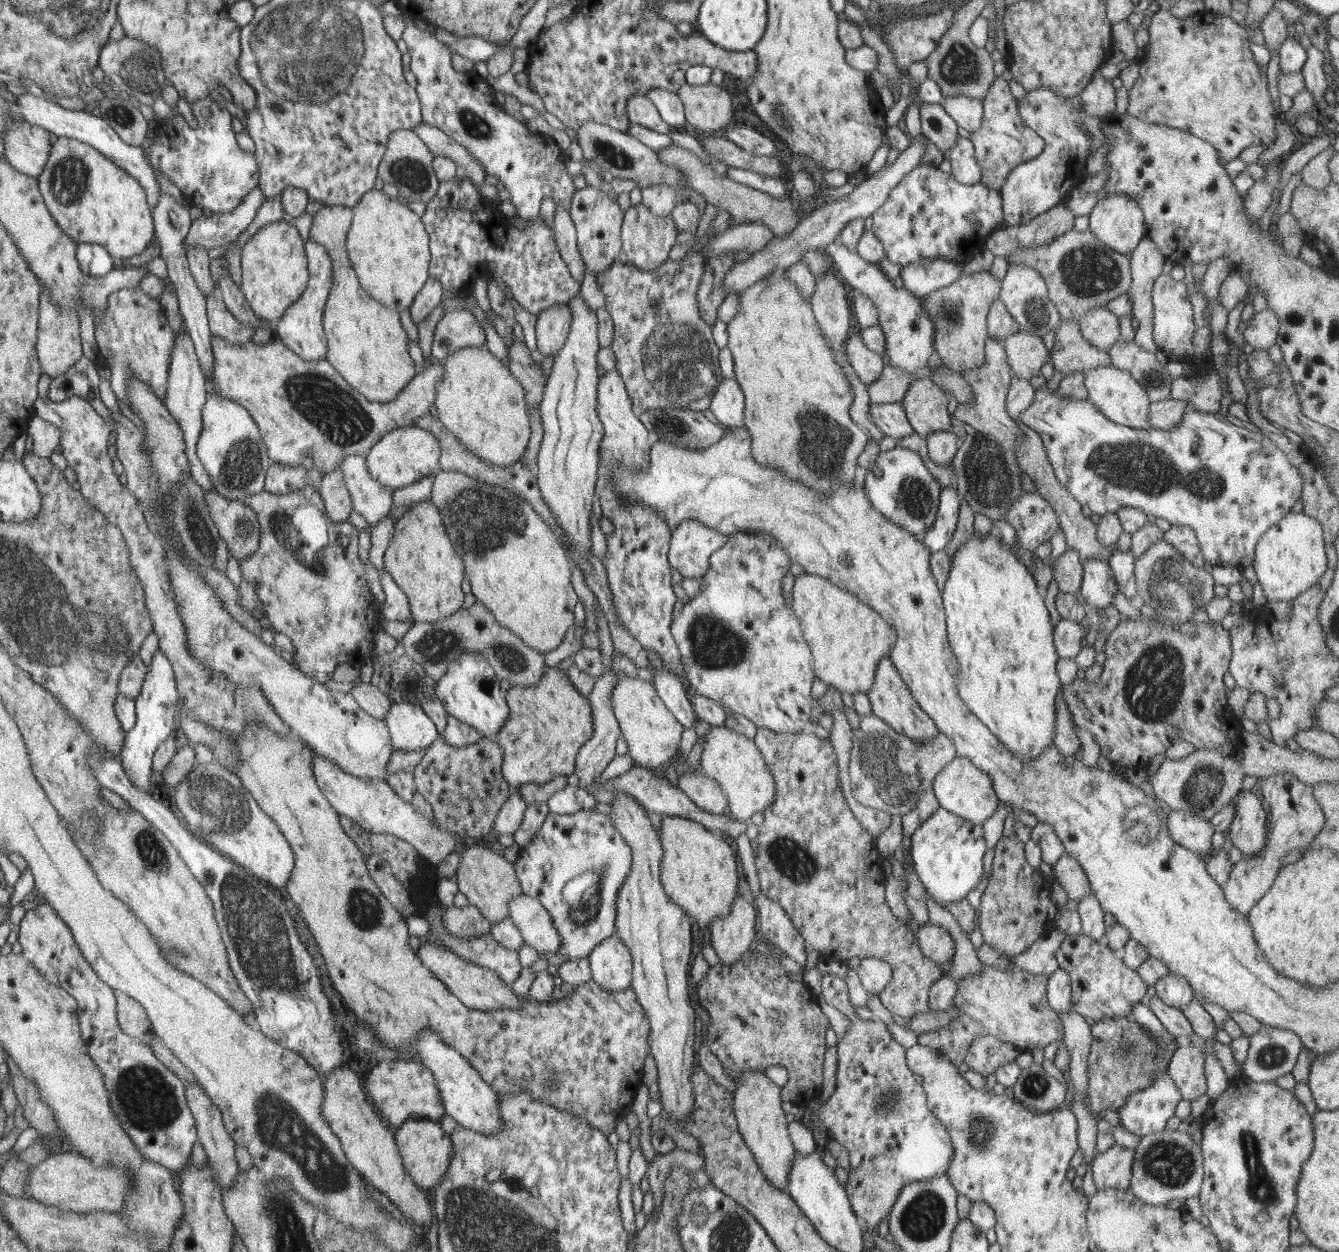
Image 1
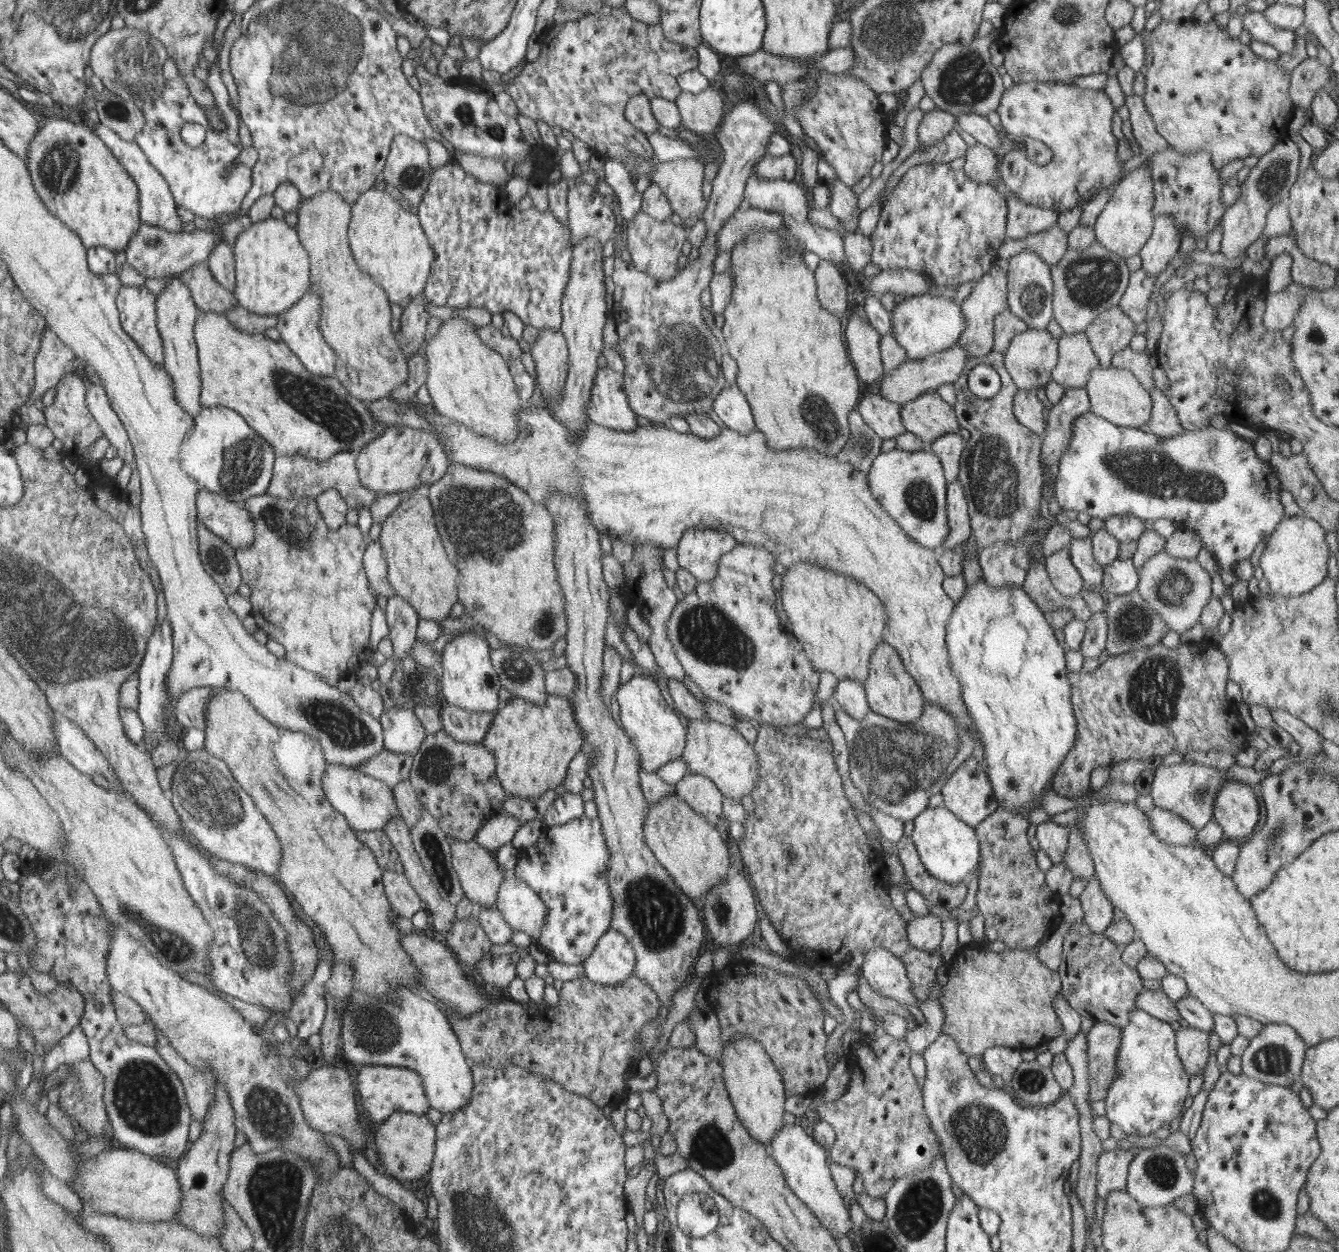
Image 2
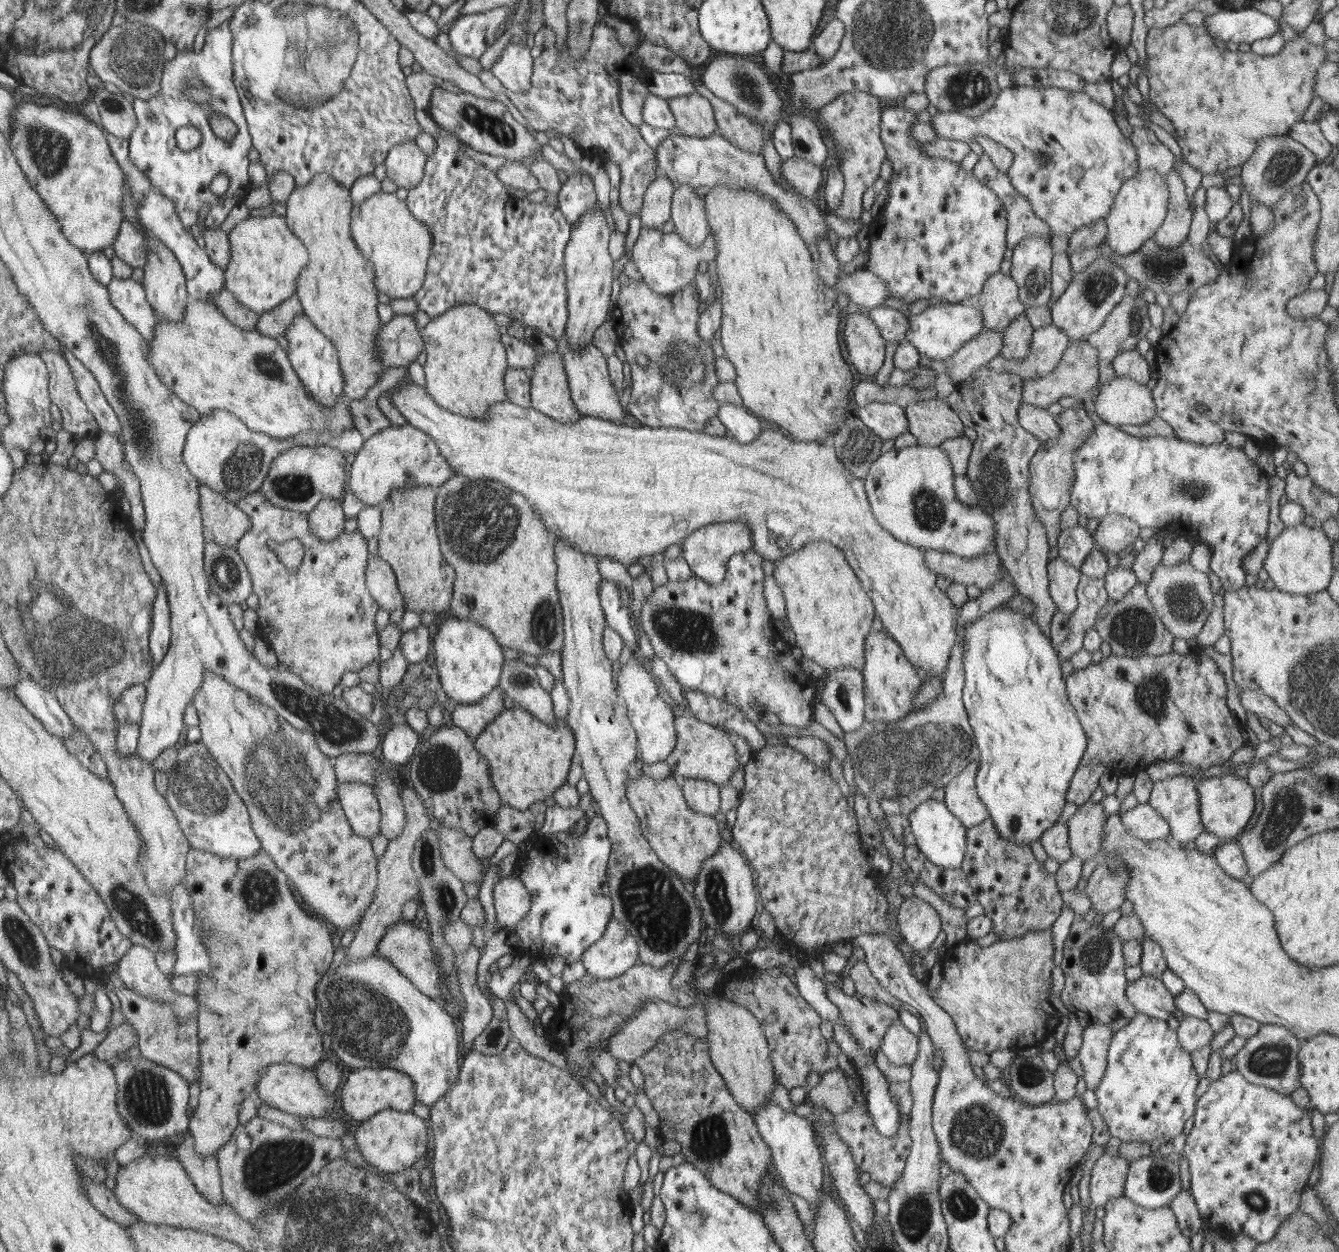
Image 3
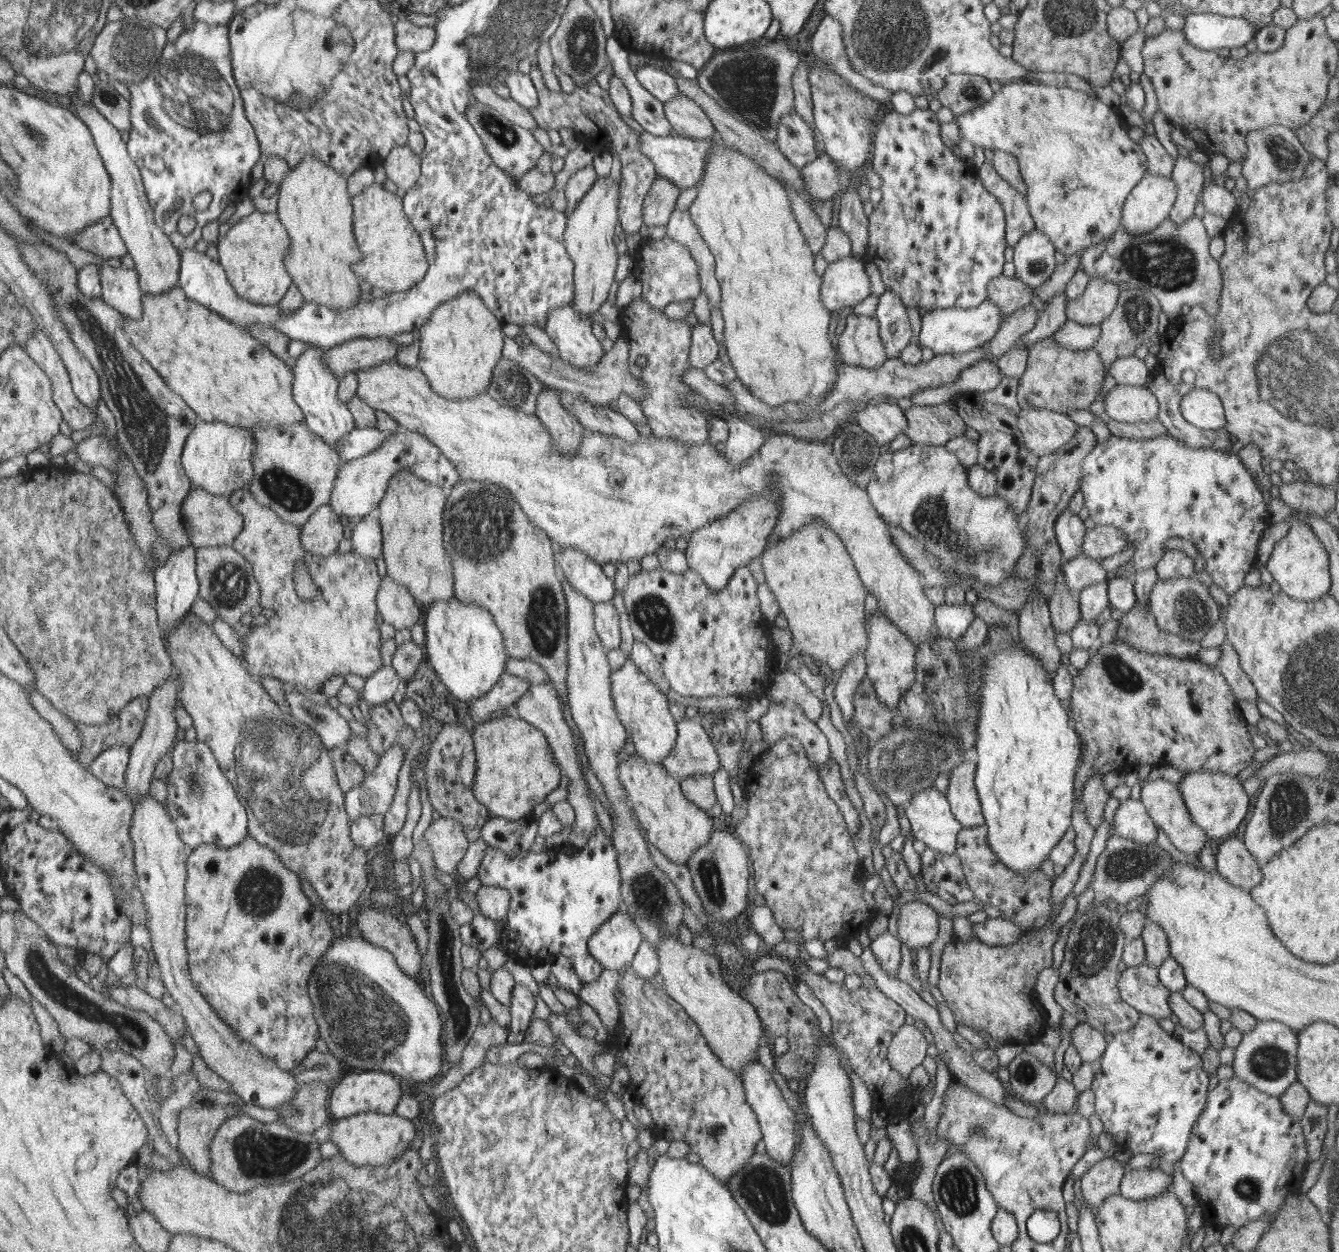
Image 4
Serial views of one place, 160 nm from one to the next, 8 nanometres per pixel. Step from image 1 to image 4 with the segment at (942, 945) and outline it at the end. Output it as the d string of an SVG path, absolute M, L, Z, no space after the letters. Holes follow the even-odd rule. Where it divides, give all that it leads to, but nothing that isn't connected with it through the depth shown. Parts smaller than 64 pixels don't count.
M909 901L899 908L896 928L896 937L908 949L927 947L935 940L938 916L929 905L921 901Z

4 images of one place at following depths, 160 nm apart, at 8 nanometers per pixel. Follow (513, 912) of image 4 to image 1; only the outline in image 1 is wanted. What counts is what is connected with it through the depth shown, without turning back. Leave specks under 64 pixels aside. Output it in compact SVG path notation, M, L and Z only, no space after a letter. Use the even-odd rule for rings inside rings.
M591 809L565 815L548 812L532 841L520 848L518 858L512 862L518 885L523 894L540 900L547 909L560 935L560 947L556 954L563 962L588 956L596 944L615 935L616 896L630 871L631 863L631 850L613 828L612 820L606 814L595 813Z

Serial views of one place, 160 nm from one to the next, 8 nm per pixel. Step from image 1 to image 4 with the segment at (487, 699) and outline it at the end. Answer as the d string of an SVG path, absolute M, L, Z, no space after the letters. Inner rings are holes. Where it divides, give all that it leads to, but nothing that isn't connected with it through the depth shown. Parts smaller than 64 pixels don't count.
M453 597L451 600L433 601L425 612L423 620L425 658L440 678L443 686L459 701L471 702L483 696L495 686L504 672L504 662L508 658L504 647L503 634L497 628L492 614L481 605L461 602Z

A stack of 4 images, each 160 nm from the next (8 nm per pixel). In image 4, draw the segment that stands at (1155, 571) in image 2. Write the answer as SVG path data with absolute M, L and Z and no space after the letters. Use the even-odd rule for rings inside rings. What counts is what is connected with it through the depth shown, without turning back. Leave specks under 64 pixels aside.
M1194 575L1173 579L1157 577L1147 603L1159 629L1165 633L1178 635L1186 641L1199 641L1208 628L1218 621L1220 612L1220 609L1217 609L1219 604L1215 603L1207 593L1207 586L1201 585Z

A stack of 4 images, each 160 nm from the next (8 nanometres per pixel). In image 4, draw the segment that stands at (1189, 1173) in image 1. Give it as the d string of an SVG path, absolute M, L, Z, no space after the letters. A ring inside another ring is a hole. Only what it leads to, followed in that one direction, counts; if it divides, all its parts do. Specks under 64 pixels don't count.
M1161 1168L1127 1169L1121 1177L1119 1195L1128 1200L1151 1200L1153 1196L1159 1196L1163 1192L1171 1192L1173 1177L1163 1173Z

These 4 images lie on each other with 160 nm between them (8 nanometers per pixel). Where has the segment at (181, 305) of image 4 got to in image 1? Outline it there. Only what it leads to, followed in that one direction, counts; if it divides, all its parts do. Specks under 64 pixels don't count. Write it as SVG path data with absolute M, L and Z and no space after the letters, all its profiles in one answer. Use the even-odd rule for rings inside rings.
M210 335L210 349L213 357L210 375L212 377L207 378L206 382L212 383L212 388L218 396L240 404L250 414L259 428L261 440L271 462L319 469L323 474L333 471L348 456L366 455L385 434L394 428L413 425L414 420L427 413L429 405L434 402L436 384L443 375L441 362L434 360L423 368L421 374L417 374L416 378L407 383L395 399L378 403L361 396L352 385L345 382L344 377L332 369L326 359L304 360L277 340L264 345L256 345L251 340L241 344L230 344L223 337Z

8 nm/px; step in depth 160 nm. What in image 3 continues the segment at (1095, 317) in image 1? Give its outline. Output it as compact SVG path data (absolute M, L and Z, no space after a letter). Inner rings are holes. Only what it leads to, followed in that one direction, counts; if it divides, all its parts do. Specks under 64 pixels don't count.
M1126 294L1124 298L1111 309L1111 312L1105 317L1103 324L1085 338L1097 351L1098 384L1105 384L1116 377L1112 368L1113 358L1122 351L1134 350L1137 341L1141 340L1146 332L1149 332L1149 327L1149 312L1146 311L1145 300L1141 300L1139 295L1129 296Z

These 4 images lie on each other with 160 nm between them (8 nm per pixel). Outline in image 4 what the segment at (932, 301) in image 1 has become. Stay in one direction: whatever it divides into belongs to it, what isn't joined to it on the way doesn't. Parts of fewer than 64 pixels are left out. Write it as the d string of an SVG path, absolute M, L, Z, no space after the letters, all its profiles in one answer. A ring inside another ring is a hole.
M1003 275L989 280L985 288L985 301L995 304L1003 316L1010 315L1015 309L1023 308L1031 302L1032 290L1019 279Z

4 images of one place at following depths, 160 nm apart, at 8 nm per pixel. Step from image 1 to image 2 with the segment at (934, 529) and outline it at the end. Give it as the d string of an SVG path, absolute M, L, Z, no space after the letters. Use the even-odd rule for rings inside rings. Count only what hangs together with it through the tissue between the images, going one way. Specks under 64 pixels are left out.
M957 480L946 483L945 510L950 529L940 546L940 552L954 548L971 535L965 495Z

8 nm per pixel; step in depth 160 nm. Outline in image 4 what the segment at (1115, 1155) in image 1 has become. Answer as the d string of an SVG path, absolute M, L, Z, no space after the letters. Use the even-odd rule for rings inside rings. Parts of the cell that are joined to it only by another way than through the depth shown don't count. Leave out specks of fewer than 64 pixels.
M1106 1157L1089 1167L1079 1177L1082 1201L1089 1208L1098 1208L1109 1196L1119 1195L1124 1171L1123 1164L1112 1157Z

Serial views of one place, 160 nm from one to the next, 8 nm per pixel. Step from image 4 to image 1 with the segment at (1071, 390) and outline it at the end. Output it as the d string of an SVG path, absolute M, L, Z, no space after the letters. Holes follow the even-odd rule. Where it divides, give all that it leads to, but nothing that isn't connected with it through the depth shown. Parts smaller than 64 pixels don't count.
M1061 320L1055 329L1051 354L1053 369L1061 378L1069 373L1083 374L1087 370L1111 365L1107 350L1095 349L1080 333L1078 321Z

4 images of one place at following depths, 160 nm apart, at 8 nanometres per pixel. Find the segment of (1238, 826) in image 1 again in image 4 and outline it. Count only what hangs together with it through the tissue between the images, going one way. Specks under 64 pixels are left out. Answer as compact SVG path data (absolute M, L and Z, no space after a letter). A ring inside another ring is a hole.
M1207 771L1186 772L1177 787L1190 819L1201 828L1209 840L1222 841L1231 838L1239 822L1245 818L1249 797L1243 791L1242 782L1235 776Z

